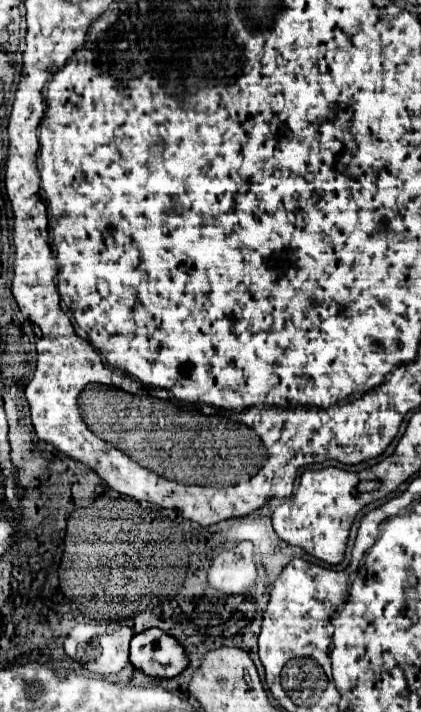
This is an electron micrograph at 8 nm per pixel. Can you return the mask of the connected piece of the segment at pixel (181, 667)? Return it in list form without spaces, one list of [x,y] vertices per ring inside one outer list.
[[[150,628],[132,638],[130,662],[148,676],[174,678],[186,670],[188,656],[176,638],[160,628]]]

